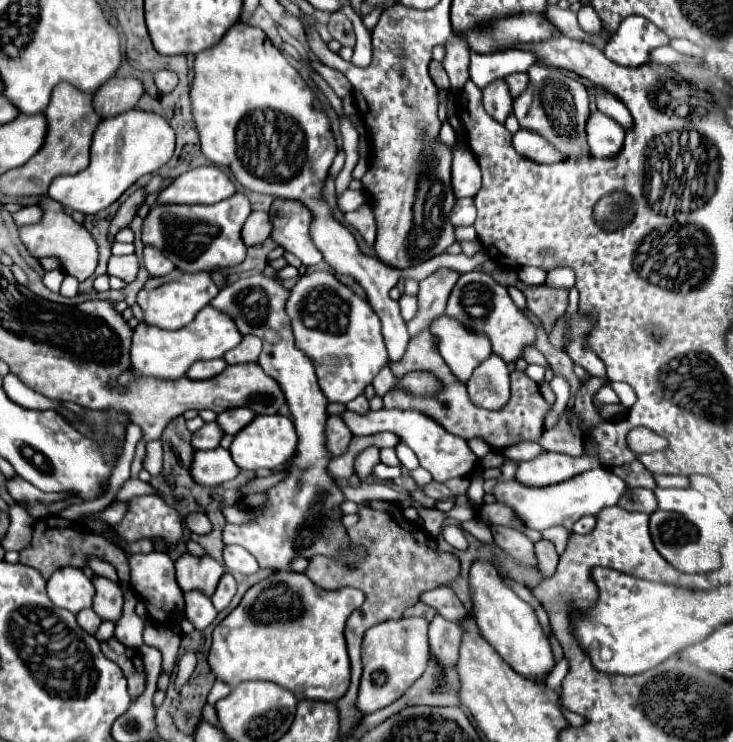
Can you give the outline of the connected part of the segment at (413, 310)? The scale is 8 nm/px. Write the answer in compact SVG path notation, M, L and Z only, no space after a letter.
M403 294L401 296L401 316L405 322L409 322L411 318L415 318L417 314L417 296L409 296L409 294Z

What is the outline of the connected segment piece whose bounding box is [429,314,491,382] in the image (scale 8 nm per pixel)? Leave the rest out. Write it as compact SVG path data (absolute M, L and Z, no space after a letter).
M445 314L437 318L437 322L431 322L429 330L439 338L439 352L461 382L467 382L475 366L491 354L489 338L481 338L481 334L465 330L461 322L445 318Z

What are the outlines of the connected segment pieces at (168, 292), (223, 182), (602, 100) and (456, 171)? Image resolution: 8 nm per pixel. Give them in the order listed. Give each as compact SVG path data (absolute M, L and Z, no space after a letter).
M173 270L165 278L149 278L141 288L137 302L143 308L147 324L153 324L165 330L179 330L179 328L185 328L189 322L193 322L197 312L205 308L217 292L219 288L211 280L211 274L205 274L205 272L181 274L181 270Z
M199 166L175 178L159 192L157 202L169 204L215 204L235 194L233 182L217 166Z
M589 86L589 88L595 92L595 102L597 102L599 112L617 120L623 128L629 128L633 124L629 110L625 108L625 104L617 96L613 96L611 92L607 92L605 88L599 88L599 86Z
M461 146L453 148L453 192L457 198L475 196L481 188L481 170L471 152L461 150Z

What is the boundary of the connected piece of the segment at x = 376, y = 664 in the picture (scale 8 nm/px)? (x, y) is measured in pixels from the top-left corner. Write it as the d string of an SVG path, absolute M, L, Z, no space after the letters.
M399 618L371 626L365 632L361 644L363 674L359 684L359 696L355 702L361 714L371 714L389 706L391 702L401 698L405 690L425 672L429 660L427 626L429 622L425 618Z

